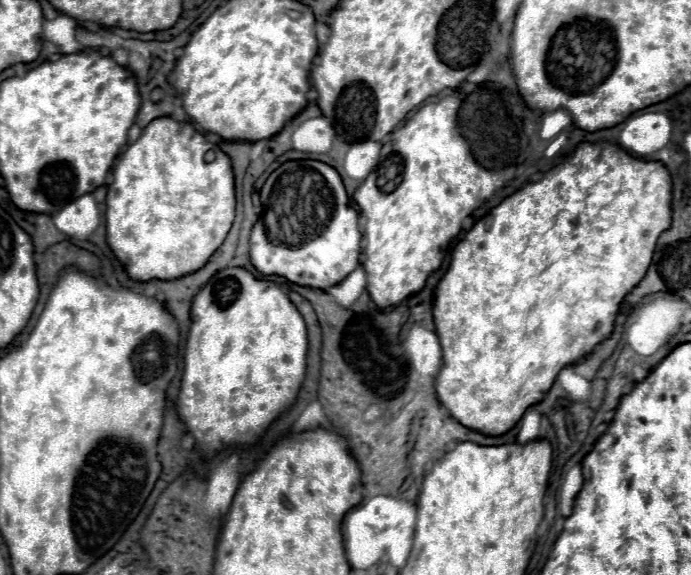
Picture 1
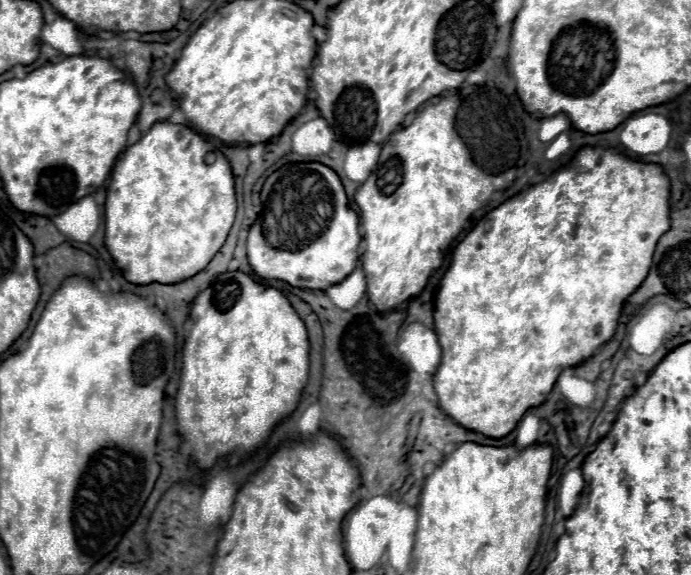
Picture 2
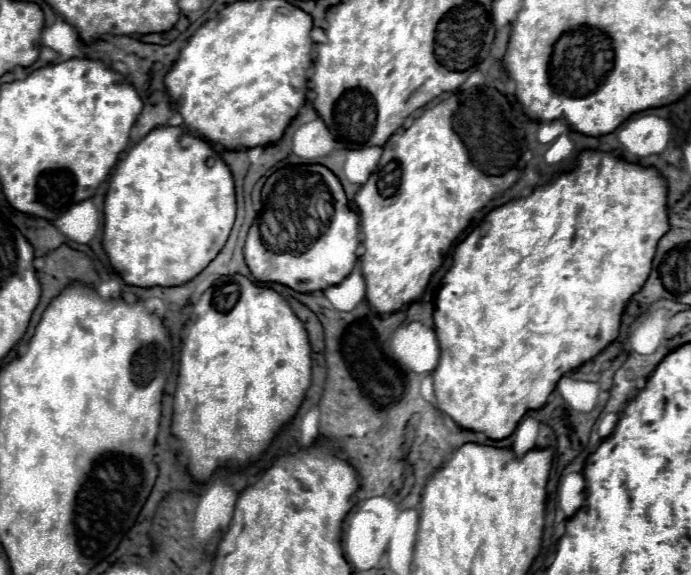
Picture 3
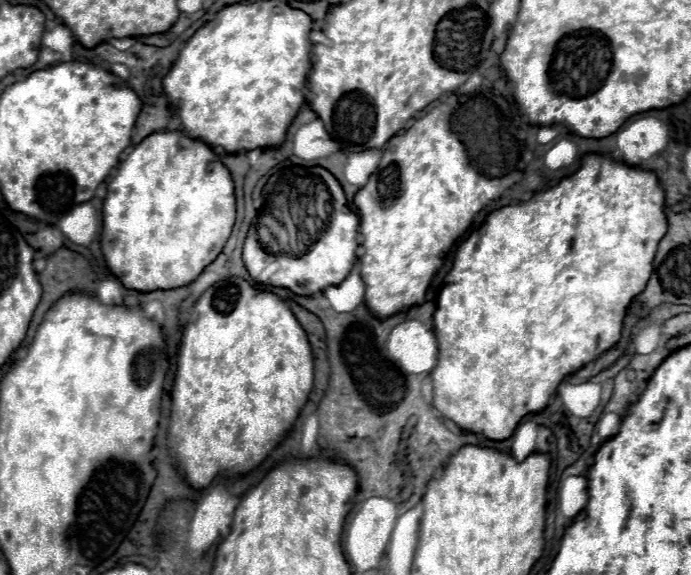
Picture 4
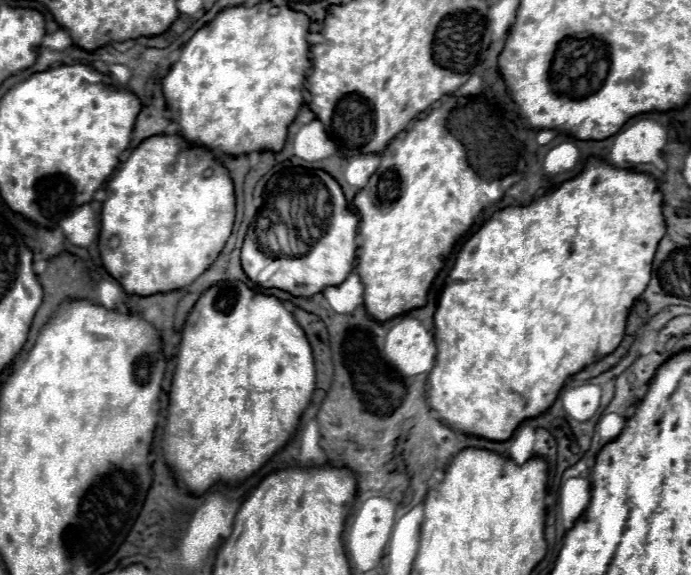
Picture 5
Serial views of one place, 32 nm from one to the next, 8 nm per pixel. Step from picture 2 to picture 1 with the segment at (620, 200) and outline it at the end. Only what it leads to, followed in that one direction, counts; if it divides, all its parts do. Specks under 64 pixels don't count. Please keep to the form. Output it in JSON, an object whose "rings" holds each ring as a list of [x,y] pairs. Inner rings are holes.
{"rings":[[[600,142],[600,144],[580,144],[568,158],[564,158],[558,166],[554,166],[542,180],[528,182],[516,194],[502,200],[494,210],[490,210],[482,220],[474,224],[474,228],[466,234],[462,242],[458,242],[452,250],[452,262],[444,278],[436,286],[432,314],[436,334],[444,352],[444,364],[434,378],[434,388],[440,404],[450,412],[450,416],[470,430],[478,430],[486,436],[502,436],[516,426],[528,406],[544,400],[546,392],[552,388],[556,376],[562,368],[576,364],[580,358],[592,354],[592,350],[606,340],[614,330],[614,320],[620,310],[620,302],[632,288],[644,278],[648,264],[652,264],[652,254],[656,242],[664,230],[670,228],[672,222],[672,178],[668,170],[660,162],[644,162],[640,158],[632,158],[620,146]]]}

